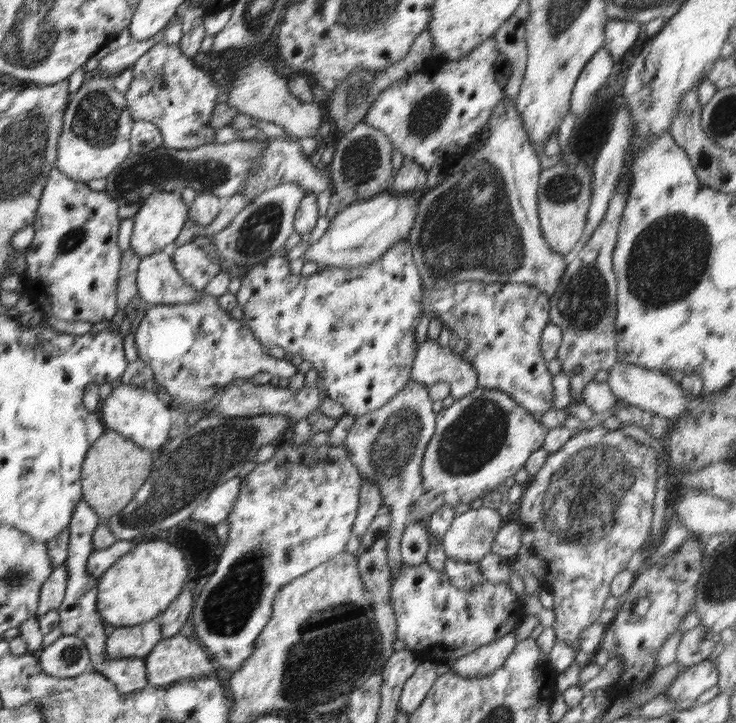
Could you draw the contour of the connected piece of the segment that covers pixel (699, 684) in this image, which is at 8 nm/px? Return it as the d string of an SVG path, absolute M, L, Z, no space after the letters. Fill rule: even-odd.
M706 658L694 666L681 669L665 694L672 700L679 700L685 707L690 707L703 692L717 684L718 677L715 661Z

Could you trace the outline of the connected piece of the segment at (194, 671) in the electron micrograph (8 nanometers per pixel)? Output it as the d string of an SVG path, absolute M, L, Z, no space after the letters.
M176 633L170 638L162 639L144 657L147 682L153 687L168 687L183 680L200 679L216 674L218 666L212 654L199 642L195 634L183 636Z

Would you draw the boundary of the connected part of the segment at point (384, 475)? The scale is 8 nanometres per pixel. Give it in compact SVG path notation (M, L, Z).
M410 380L384 406L355 417L344 441L350 463L358 468L362 480L379 484L383 506L390 509L392 524L388 528L386 550L394 578L404 563L401 557L401 538L406 526L411 522L412 504L421 487L422 476L419 468L435 433L436 413L432 410L432 403L428 389L423 384Z

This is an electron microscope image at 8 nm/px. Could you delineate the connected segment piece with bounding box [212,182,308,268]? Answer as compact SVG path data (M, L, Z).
M294 182L282 183L263 192L241 210L226 228L212 236L220 257L227 263L238 263L243 268L251 268L283 253L288 237L295 231L293 222L299 202L307 193L308 191Z

